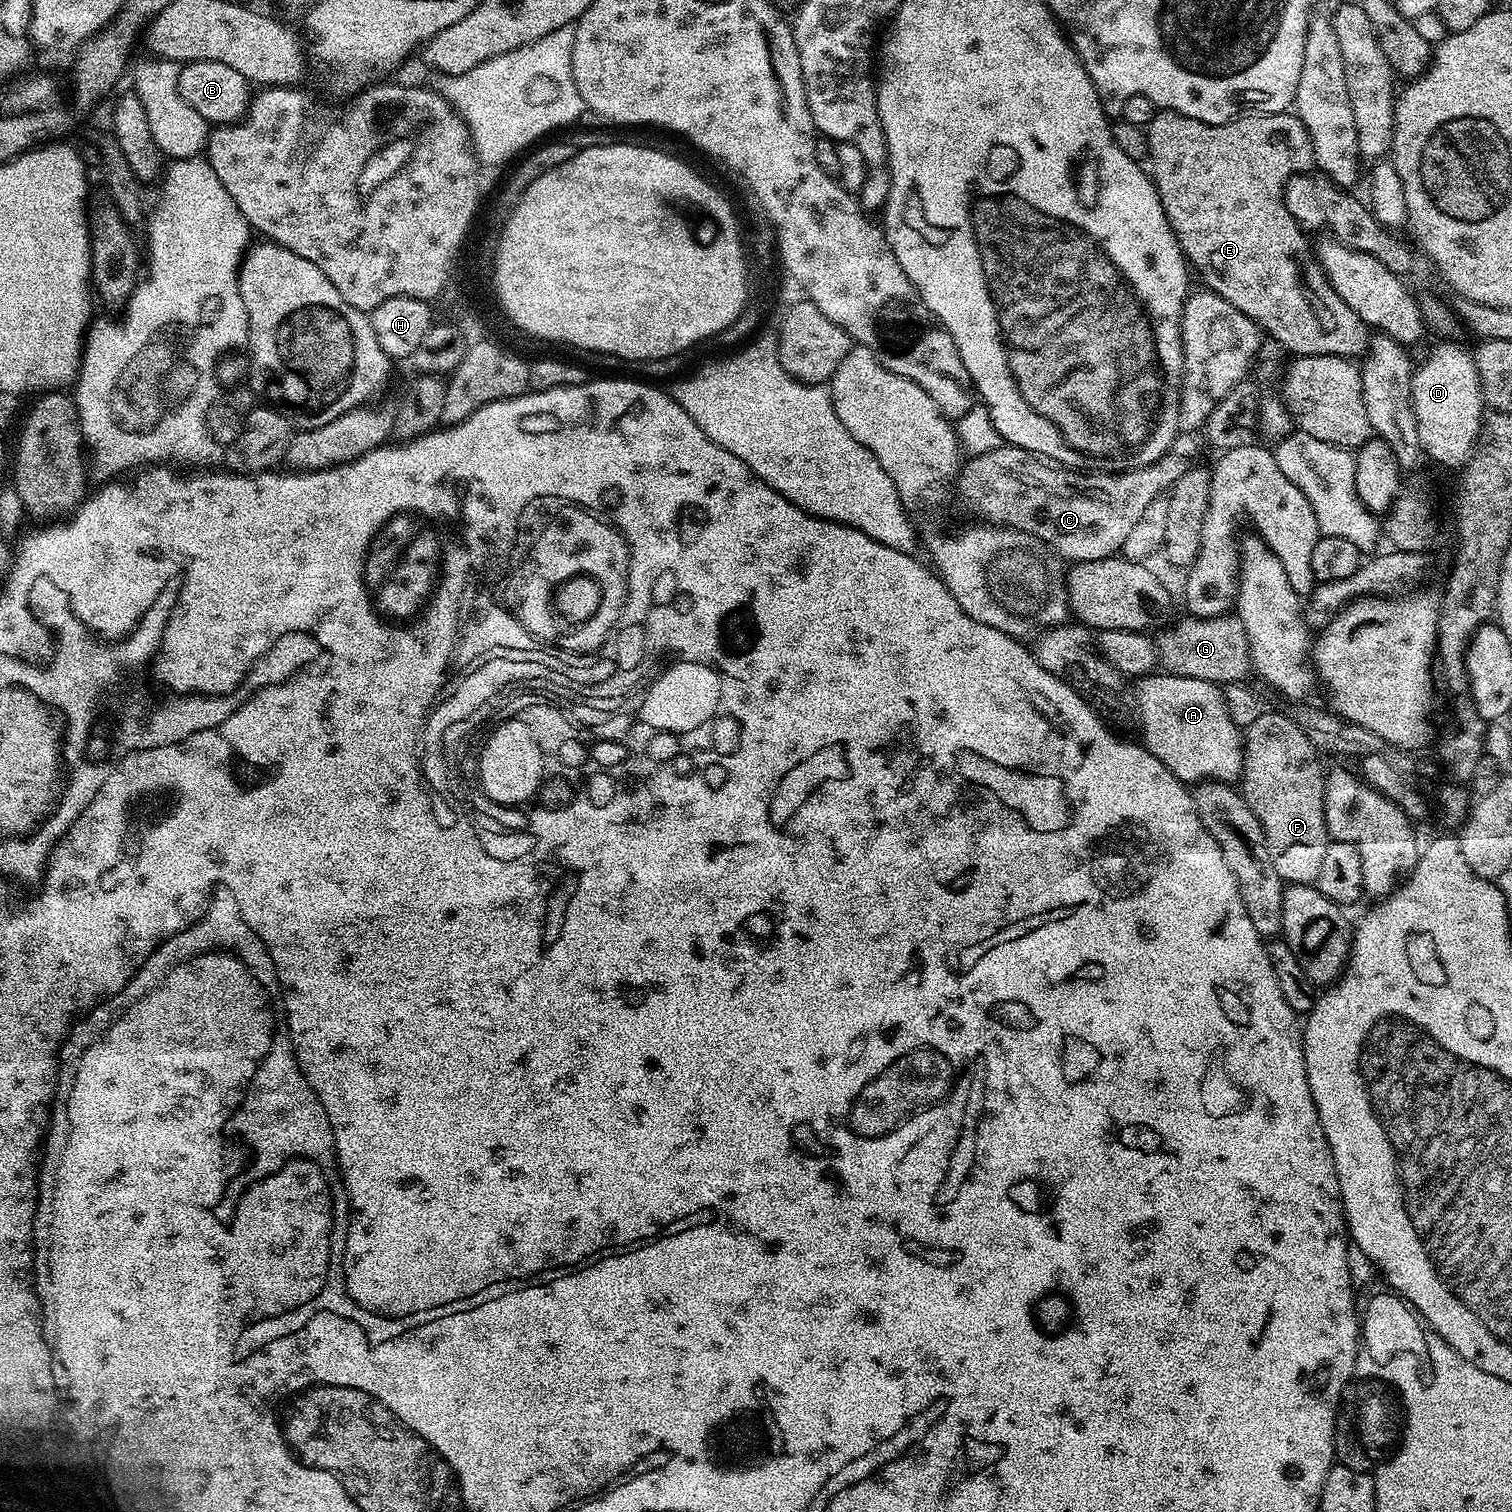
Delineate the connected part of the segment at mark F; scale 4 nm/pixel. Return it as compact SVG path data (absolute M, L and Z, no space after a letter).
M1264 710L1256 721L1246 728L1243 733L1244 737L1244 768L1240 771L1240 779L1238 781L1239 791L1242 793L1248 809L1258 818L1258 822L1264 831L1264 839L1268 841L1268 853L1270 854L1270 862L1274 862L1274 870L1280 875L1281 880L1288 884L1310 884L1315 885L1318 878L1318 870L1322 870L1322 858L1326 854L1326 846L1330 843L1328 835L1328 827L1324 822L1324 783L1322 781L1322 772L1320 776L1321 757L1316 752L1314 746L1310 744L1309 738L1297 726L1295 719L1291 715L1283 716L1280 712L1270 712Z

